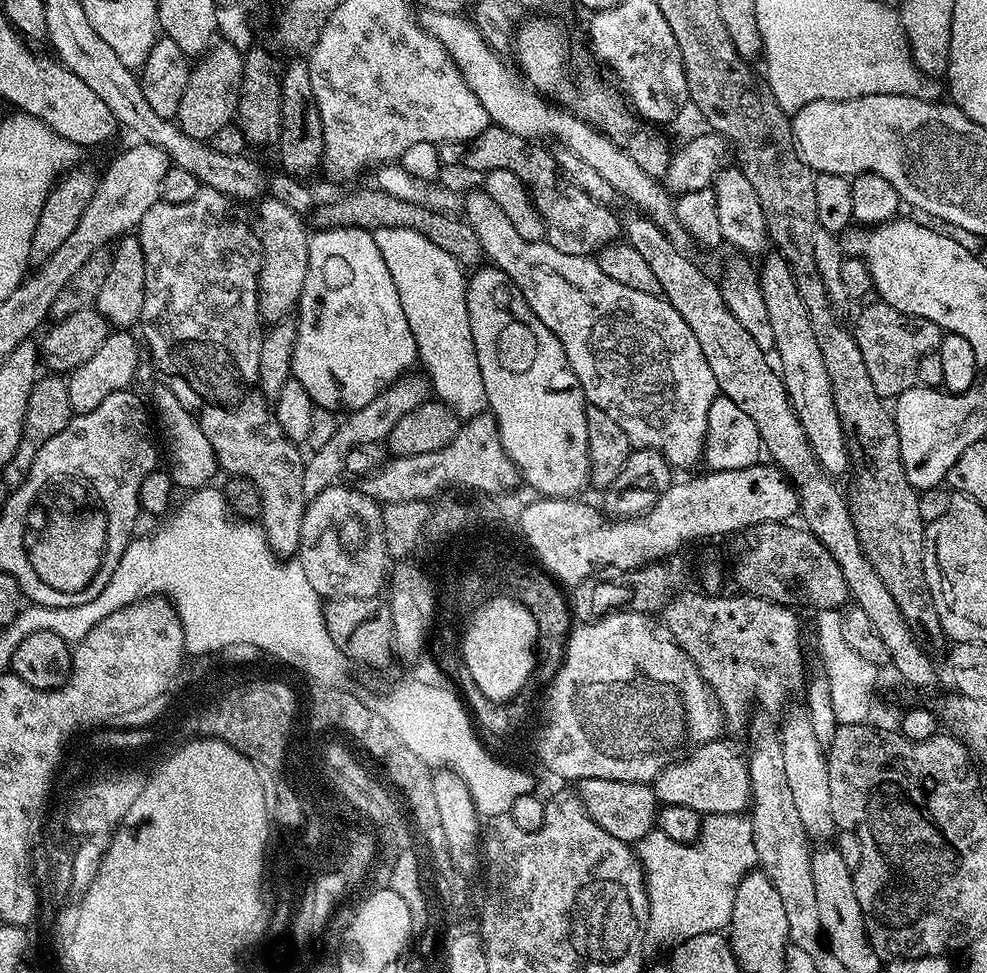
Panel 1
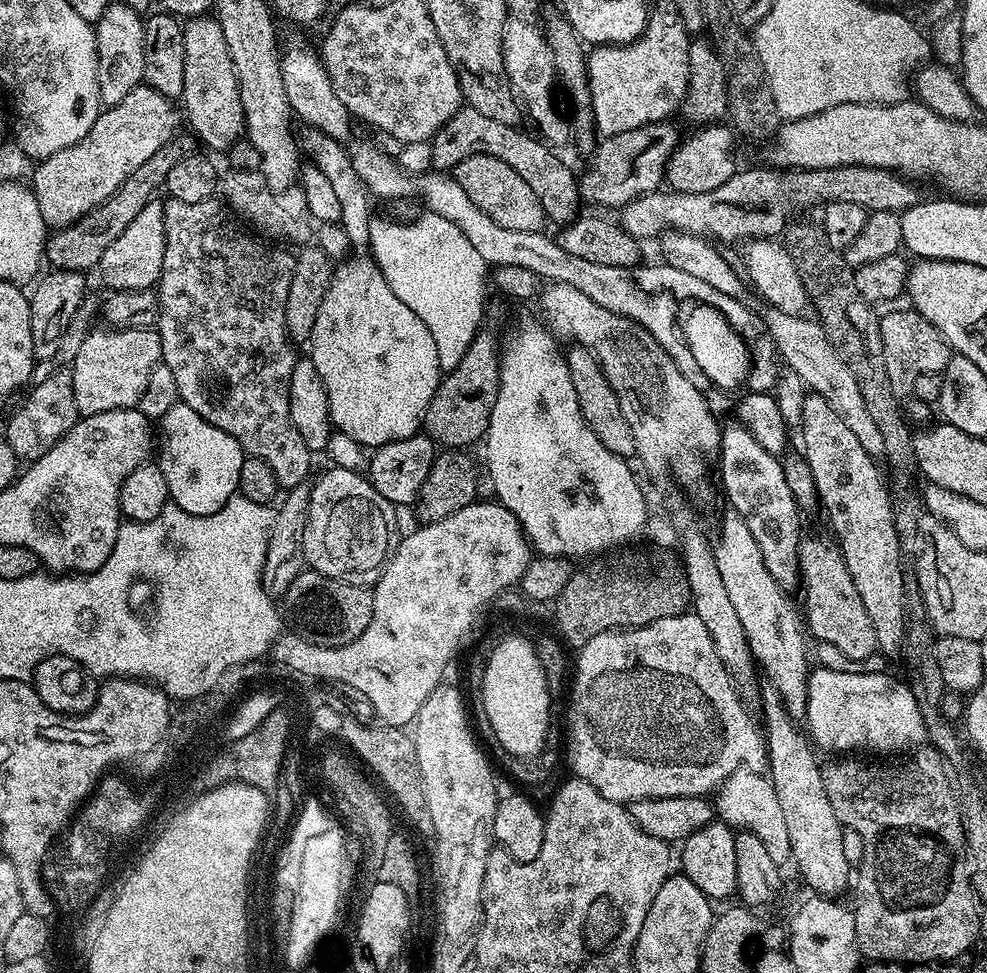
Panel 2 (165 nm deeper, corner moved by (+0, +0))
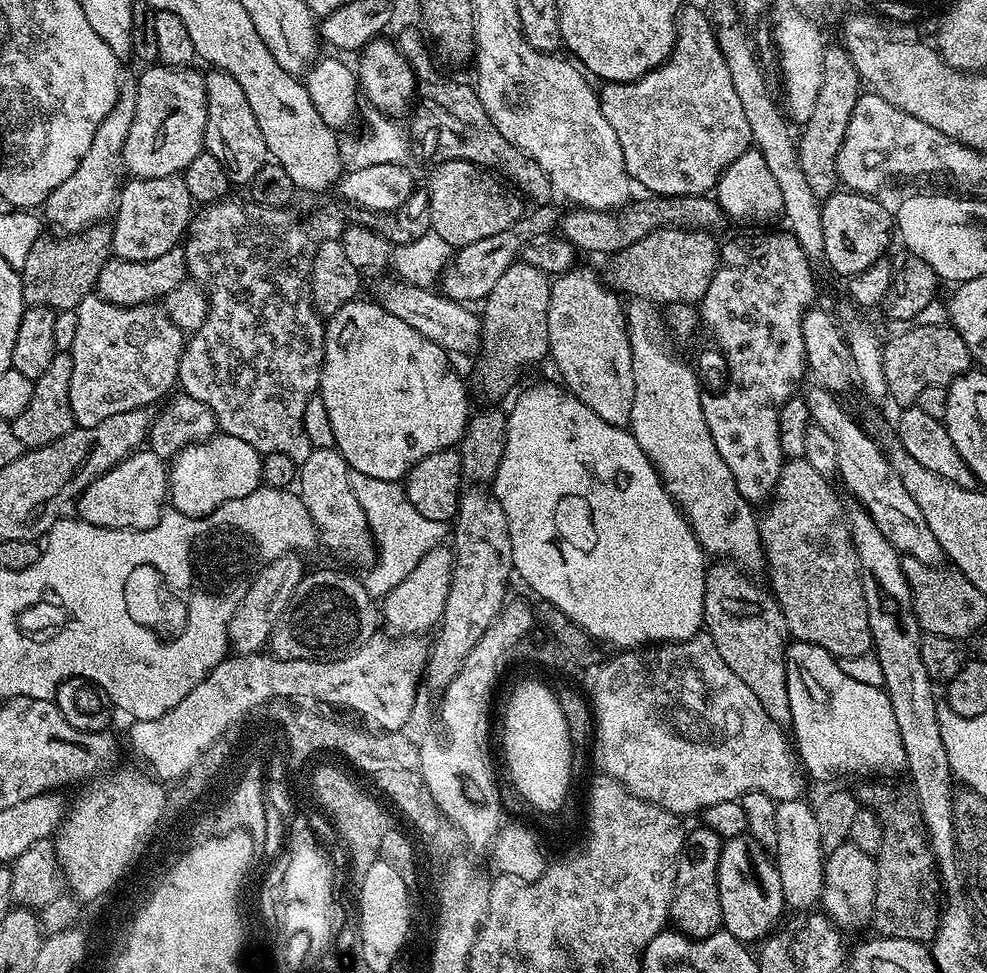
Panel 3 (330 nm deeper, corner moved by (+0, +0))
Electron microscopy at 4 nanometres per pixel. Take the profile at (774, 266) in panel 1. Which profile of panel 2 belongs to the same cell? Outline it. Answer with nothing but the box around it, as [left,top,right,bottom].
[801,395,908,657]

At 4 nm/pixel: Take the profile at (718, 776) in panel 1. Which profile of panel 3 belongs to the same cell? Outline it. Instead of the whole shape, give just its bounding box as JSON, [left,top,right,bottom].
[774,800,826,909]

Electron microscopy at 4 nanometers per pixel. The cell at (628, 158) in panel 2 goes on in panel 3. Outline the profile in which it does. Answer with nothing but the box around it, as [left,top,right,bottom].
[438,206,558,302]

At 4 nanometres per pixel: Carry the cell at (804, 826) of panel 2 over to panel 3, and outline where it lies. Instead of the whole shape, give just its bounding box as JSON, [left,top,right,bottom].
[704,562,791,726]

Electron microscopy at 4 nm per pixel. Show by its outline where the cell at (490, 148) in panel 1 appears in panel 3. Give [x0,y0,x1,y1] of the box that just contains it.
[394,27,554,206]

